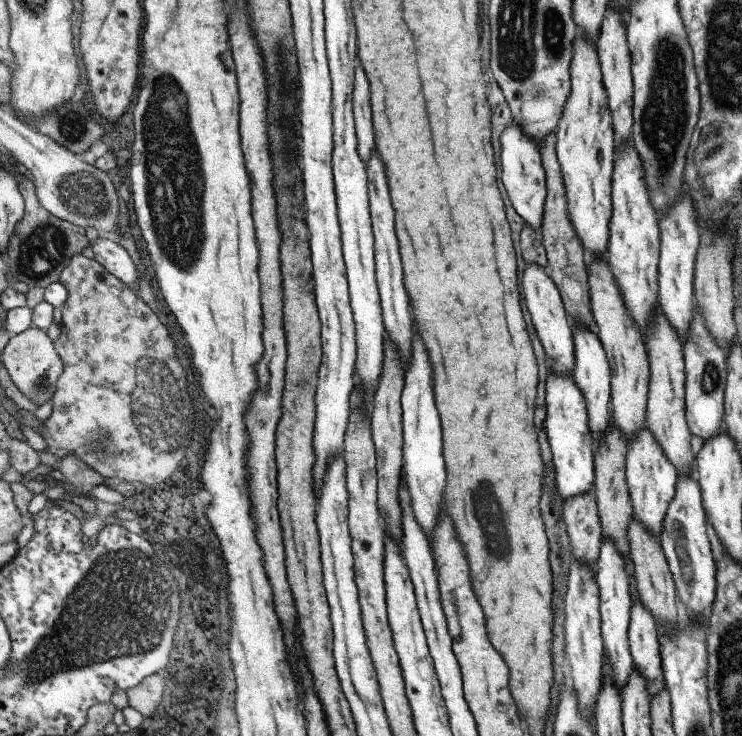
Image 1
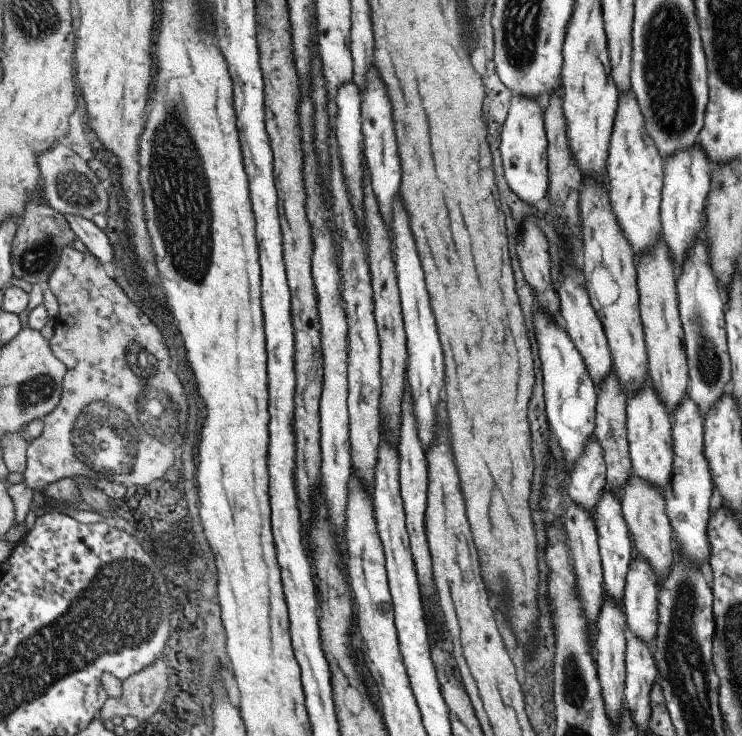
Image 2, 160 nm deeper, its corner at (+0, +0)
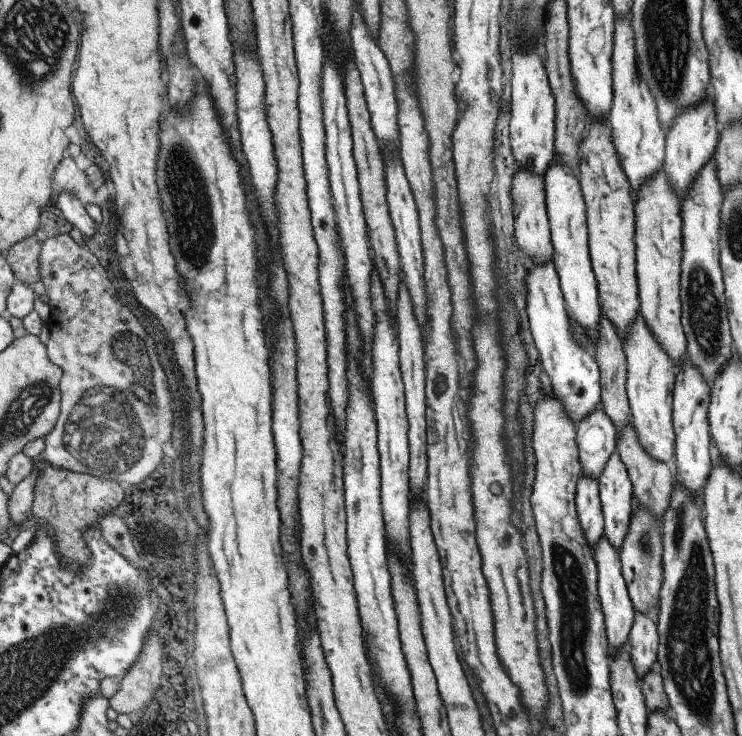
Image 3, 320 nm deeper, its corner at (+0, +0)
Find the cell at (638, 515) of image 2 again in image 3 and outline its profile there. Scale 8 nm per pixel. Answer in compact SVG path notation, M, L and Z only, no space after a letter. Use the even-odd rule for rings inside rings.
M630 420L616 433L616 451L621 462L625 465L632 484L633 504L637 504L637 507L645 507L654 514L656 519L661 519L664 510L668 507L672 489L673 472L671 464L655 460L645 452L645 449L639 444L634 426L630 423Z

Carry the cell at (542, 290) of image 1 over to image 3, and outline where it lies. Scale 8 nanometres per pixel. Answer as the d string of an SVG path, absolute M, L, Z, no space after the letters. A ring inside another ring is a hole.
M518 168L511 179L510 197L514 214L514 235L518 247L531 258L531 264L548 261L552 258L553 247L546 215L543 177L535 174L532 170Z

